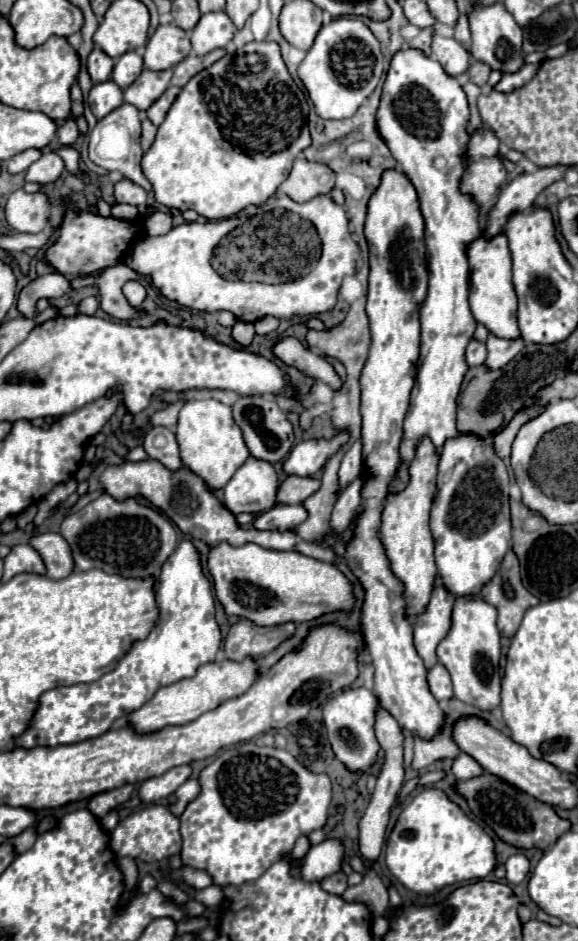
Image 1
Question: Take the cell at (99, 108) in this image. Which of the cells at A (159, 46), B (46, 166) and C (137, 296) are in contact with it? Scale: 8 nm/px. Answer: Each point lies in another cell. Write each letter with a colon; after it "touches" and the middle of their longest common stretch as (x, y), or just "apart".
A: apart
B: apart
C: apart

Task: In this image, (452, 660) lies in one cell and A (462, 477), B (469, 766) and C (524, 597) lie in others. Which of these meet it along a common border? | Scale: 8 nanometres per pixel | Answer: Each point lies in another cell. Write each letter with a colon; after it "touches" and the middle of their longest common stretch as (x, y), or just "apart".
A: touches (467, 594)
B: apart
C: touches (496, 613)

